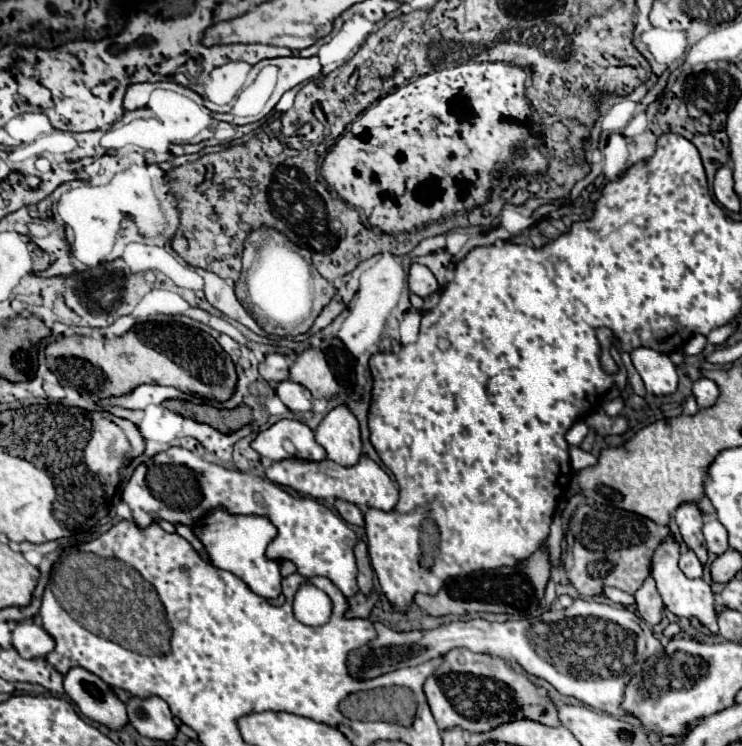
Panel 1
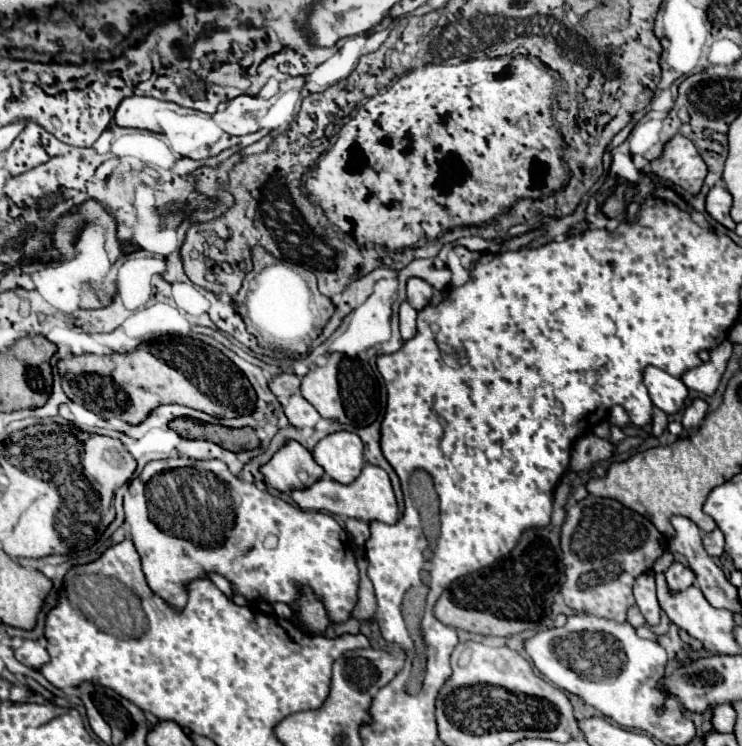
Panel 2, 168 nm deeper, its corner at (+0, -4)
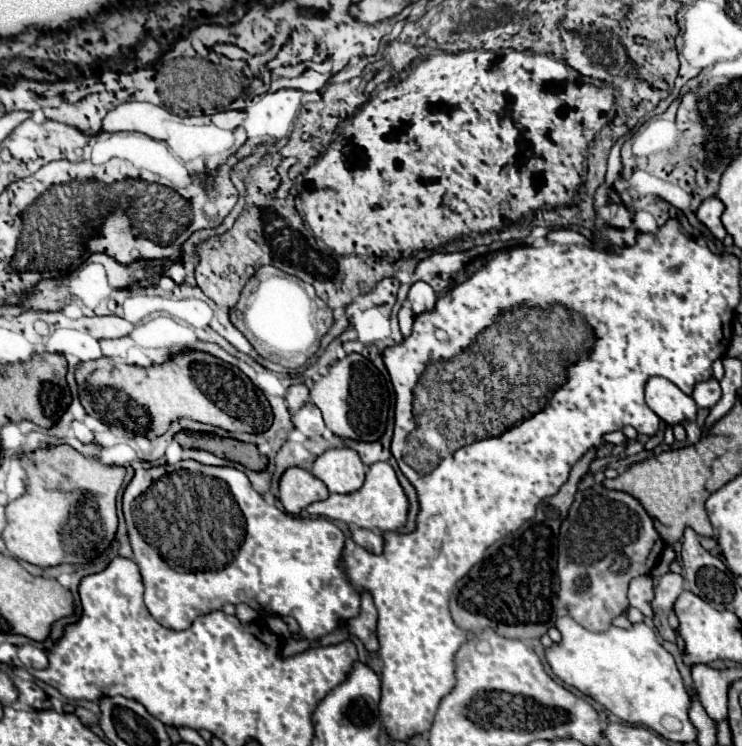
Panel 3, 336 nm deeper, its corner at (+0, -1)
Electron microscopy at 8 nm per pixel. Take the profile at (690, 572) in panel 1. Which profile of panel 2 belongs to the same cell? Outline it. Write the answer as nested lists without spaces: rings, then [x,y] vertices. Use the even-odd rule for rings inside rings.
[[[674,562],[666,570],[666,580],[668,580],[670,592],[680,592],[680,590],[686,590],[688,586],[692,586],[696,582],[696,576],[694,576],[694,572],[690,572],[688,566]]]

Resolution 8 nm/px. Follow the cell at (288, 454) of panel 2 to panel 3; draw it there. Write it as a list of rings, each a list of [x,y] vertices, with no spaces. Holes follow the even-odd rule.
[[[292,467],[280,479],[278,499],[290,515],[300,515],[302,509],[306,509],[310,503],[324,501],[328,495],[330,493],[324,483],[306,469]]]

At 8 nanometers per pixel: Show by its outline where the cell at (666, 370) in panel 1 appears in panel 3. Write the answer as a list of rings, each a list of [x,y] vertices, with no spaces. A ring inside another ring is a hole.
[[[650,377],[644,393],[646,405],[666,423],[678,425],[696,419],[696,403],[664,377]]]

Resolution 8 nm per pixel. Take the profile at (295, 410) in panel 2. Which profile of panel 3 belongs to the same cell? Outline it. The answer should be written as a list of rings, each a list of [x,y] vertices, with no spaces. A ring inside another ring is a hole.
[[[306,403],[302,409],[298,409],[294,415],[292,415],[292,423],[298,431],[302,431],[306,437],[316,437],[316,435],[322,435],[322,431],[326,429],[324,427],[324,421],[322,421],[322,413],[320,409],[314,405],[314,403]]]

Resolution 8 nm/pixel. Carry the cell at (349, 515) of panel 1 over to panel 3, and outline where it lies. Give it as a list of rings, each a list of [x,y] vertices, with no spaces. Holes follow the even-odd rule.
[[[352,527],[352,539],[354,543],[358,543],[360,547],[364,547],[366,551],[380,555],[382,547],[384,547],[384,539],[378,531],[370,531],[370,529],[360,529],[360,527]]]

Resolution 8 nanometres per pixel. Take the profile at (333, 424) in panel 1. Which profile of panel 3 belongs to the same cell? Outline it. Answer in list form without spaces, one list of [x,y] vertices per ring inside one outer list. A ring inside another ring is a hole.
[[[328,449],[322,453],[312,469],[314,477],[318,477],[330,493],[348,495],[358,491],[364,485],[366,467],[360,461],[358,453],[354,449]]]

